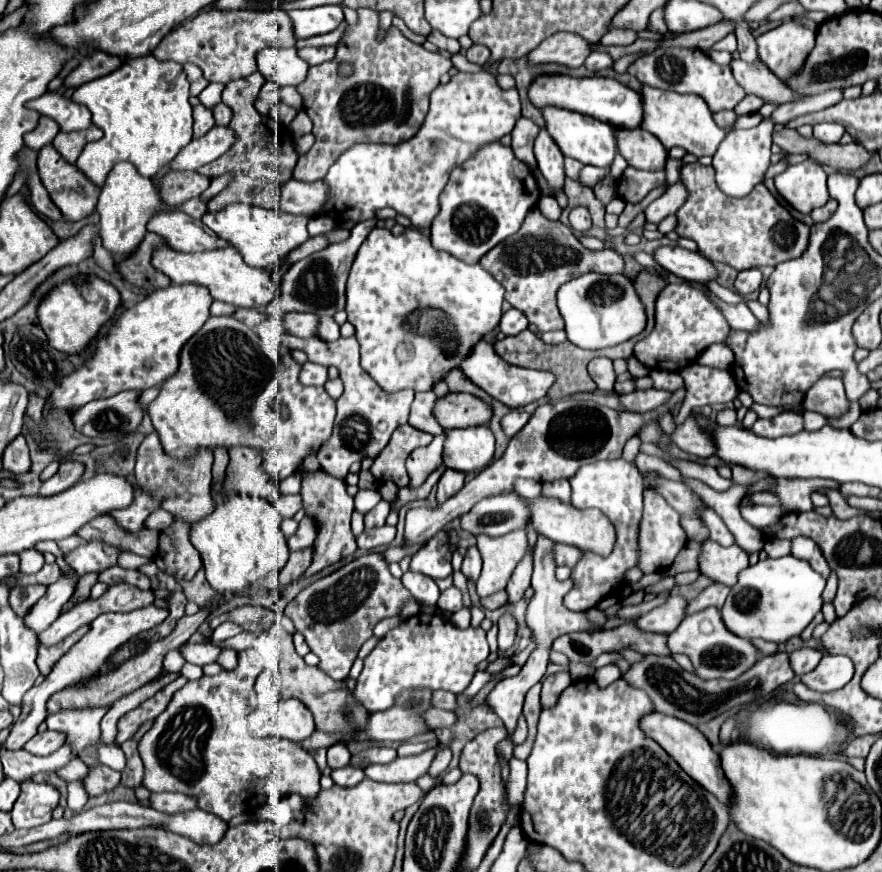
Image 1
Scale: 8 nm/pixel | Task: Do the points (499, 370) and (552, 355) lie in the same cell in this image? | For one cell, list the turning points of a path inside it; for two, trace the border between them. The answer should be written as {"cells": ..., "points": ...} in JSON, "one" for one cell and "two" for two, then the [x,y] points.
{"cells":"two","points":[[493,345],[496,354],[502,360],[508,362],[508,364],[554,374],[556,381],[551,392]]}

